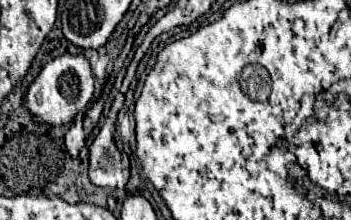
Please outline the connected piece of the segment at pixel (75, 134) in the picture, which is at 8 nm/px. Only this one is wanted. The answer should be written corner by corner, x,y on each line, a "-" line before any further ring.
75,121
75,123
71,125
71,129
67,131
67,135
65,135
67,153
69,153
73,159
77,159
77,157
79,157
79,151
85,147
85,139
87,139
87,135
85,135
83,123
81,123
81,121

